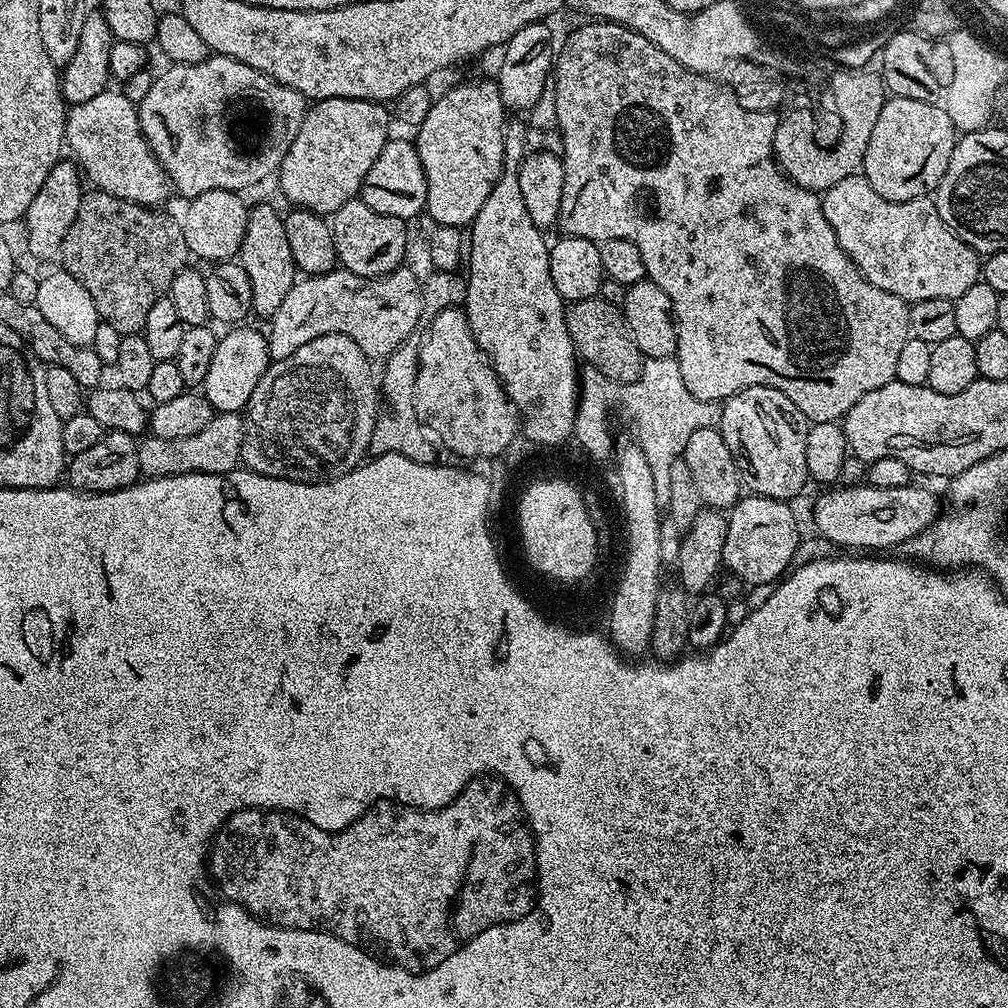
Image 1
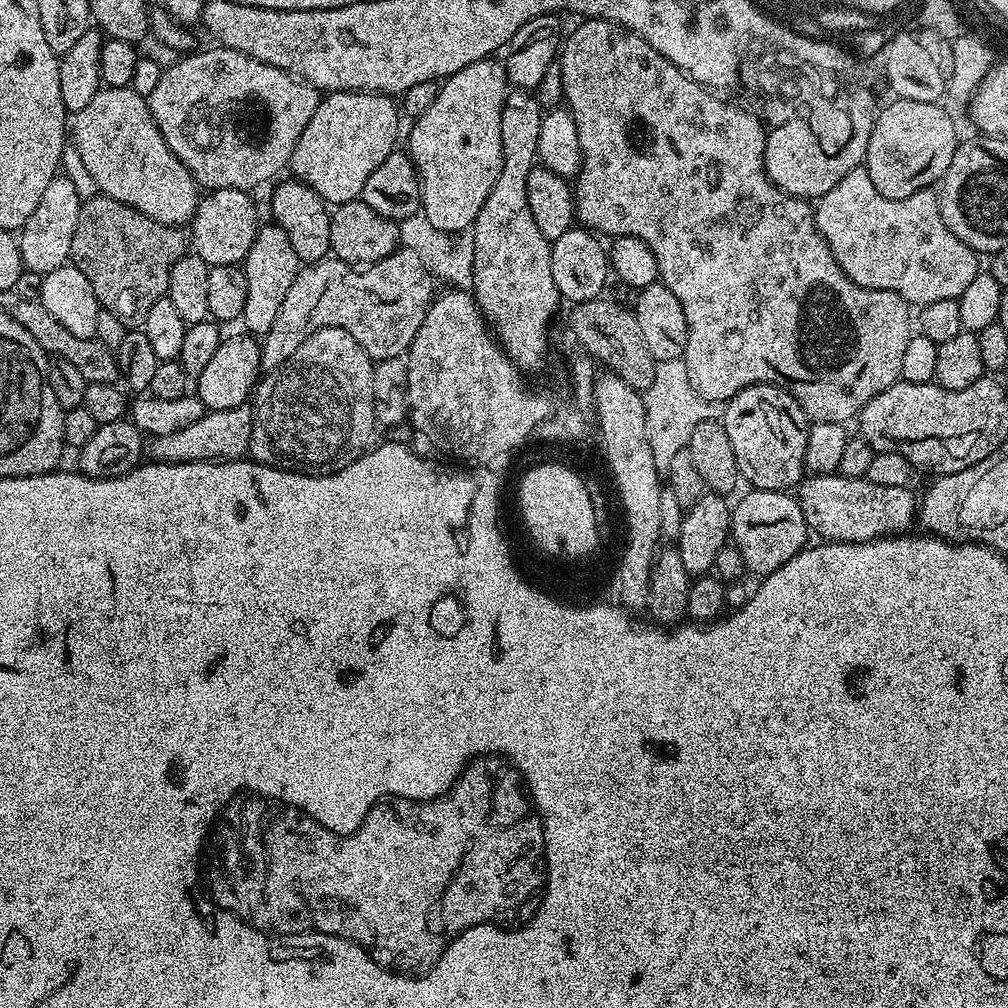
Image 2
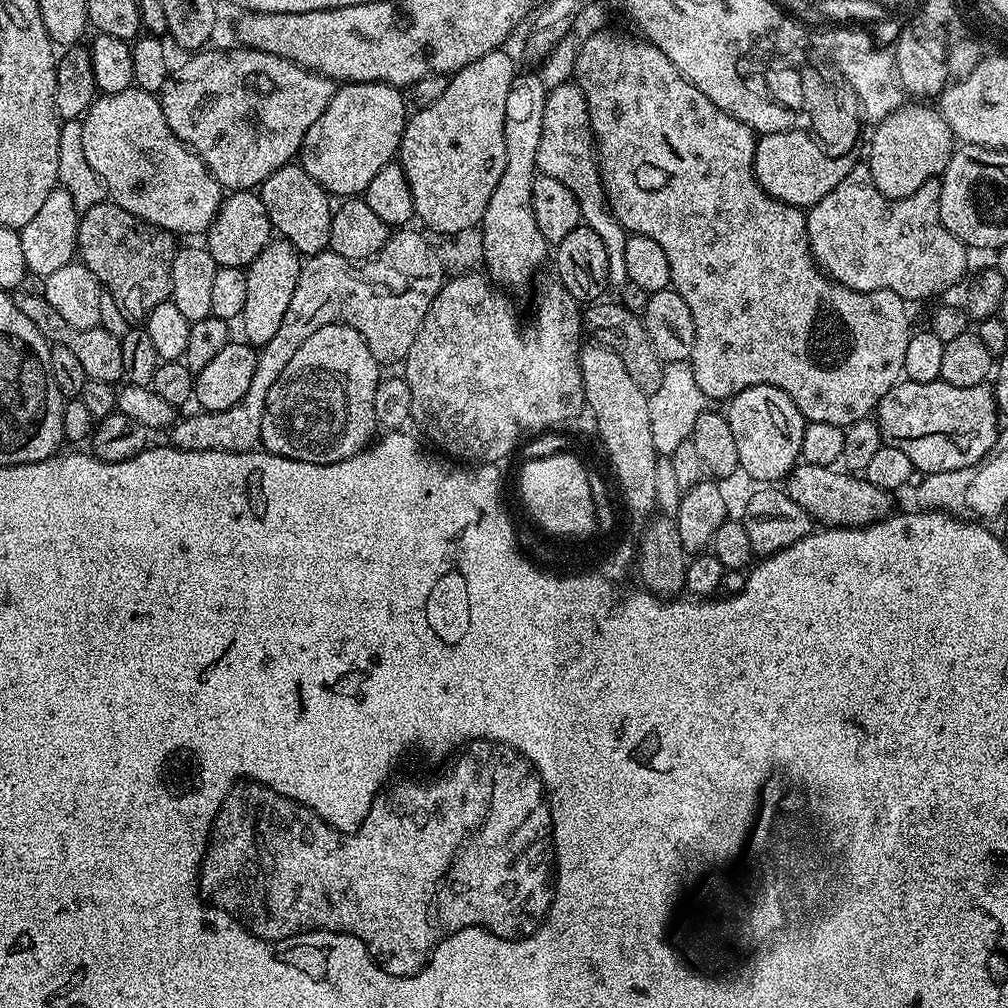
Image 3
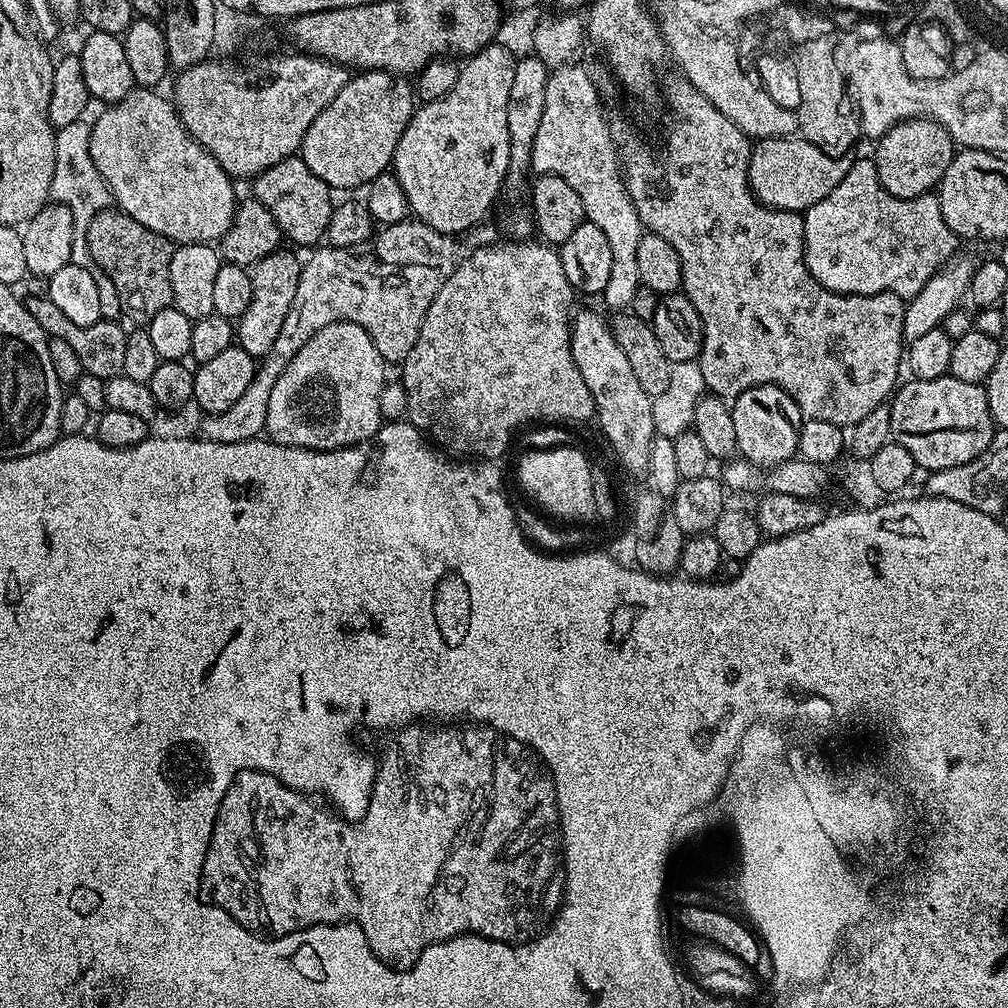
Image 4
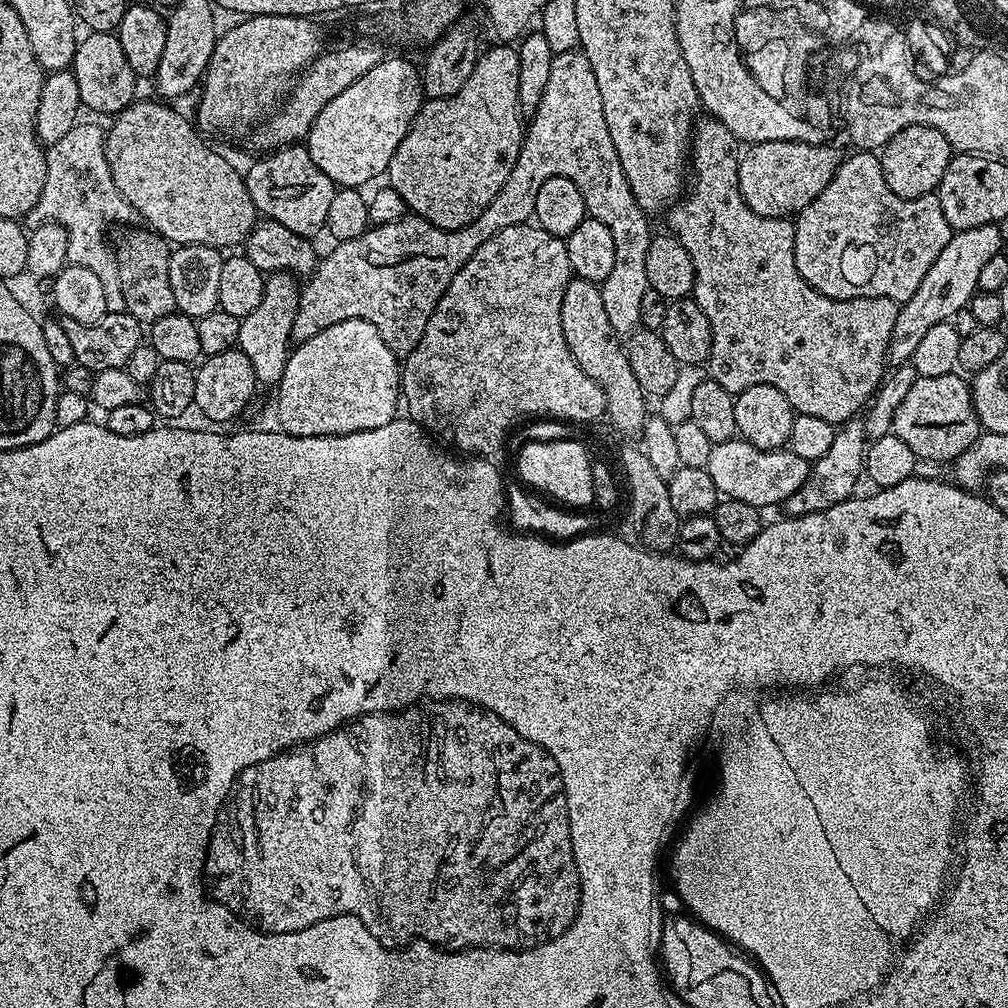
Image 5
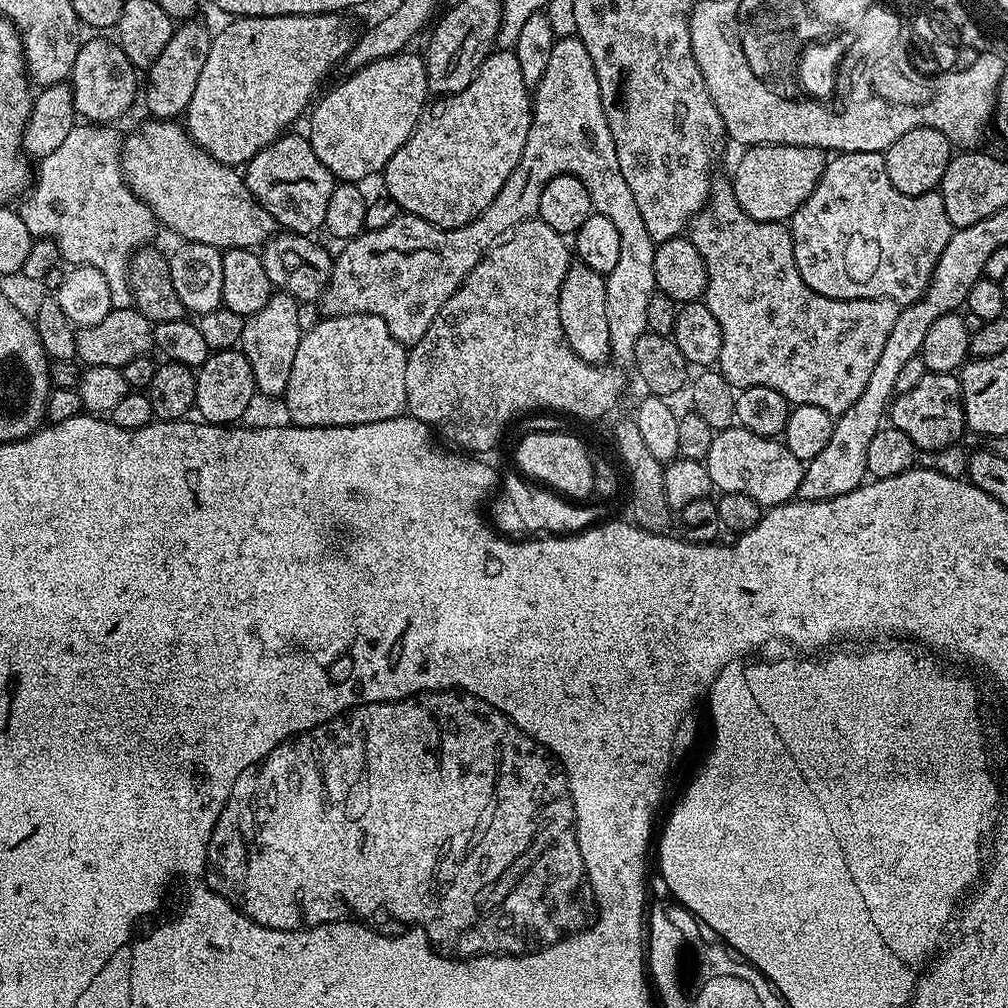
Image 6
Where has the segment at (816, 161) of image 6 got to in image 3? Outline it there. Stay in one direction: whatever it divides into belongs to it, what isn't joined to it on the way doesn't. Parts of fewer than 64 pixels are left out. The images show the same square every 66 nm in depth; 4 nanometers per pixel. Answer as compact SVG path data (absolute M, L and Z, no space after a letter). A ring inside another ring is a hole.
M766 132L756 141L756 153L754 154L754 170L756 181L762 186L767 196L773 196L795 208L807 210L817 204L858 162L855 155L830 158L822 154L822 150L815 146L807 148L804 144L796 144L792 148L792 160L796 164L788 164L788 132Z

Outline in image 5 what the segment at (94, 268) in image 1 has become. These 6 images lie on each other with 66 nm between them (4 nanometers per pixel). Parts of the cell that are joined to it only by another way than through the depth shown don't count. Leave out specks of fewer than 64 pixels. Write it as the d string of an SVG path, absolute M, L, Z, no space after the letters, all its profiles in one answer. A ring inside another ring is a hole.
M129 227L129 232L120 241L115 241L114 251L118 262L118 278L122 278L125 309L141 325L150 326L158 318L166 318L166 314L176 311L174 293L170 291L170 258L173 249L157 232L139 227Z

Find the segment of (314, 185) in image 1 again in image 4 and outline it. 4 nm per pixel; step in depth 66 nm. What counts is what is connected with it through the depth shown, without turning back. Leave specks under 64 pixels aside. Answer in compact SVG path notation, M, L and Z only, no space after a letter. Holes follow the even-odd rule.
M364 70L353 75L348 85L338 90L338 98L314 118L306 138L300 143L301 160L333 190L360 188L389 171L398 138L414 111L414 88L403 75Z

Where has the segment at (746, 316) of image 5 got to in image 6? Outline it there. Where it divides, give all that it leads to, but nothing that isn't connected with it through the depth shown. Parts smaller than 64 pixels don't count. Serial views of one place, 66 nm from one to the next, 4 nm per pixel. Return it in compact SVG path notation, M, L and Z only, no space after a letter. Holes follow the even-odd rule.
M728 178L713 183L704 209L692 219L690 239L698 254L702 254L702 262L706 262L708 285L702 302L710 314L718 318L718 326L722 326L718 371L733 388L766 386L778 390L789 405L818 406L818 410L826 410L833 418L850 410L850 406L862 398L862 390L866 390L866 382L870 382L870 373L882 355L886 338L890 338L901 305L893 300L831 300L810 290L810 286L802 282L802 274L798 274L794 262L791 231L783 223L771 224L750 218L750 214L738 206Z

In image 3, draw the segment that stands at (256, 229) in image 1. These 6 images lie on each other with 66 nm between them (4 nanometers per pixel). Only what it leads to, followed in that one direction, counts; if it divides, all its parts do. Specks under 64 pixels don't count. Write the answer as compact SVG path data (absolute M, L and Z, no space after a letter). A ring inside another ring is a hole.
M273 238L271 242L254 258L246 271L246 306L242 323L244 323L243 339L253 346L262 346L274 338L278 326L282 326L282 318L286 318L286 306L290 306L290 298L294 298L294 286L298 286L298 274L302 257L290 241Z

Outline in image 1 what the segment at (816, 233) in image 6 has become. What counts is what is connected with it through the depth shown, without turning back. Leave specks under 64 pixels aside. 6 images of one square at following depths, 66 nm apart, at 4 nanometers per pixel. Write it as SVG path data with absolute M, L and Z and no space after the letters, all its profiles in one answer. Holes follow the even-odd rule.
M863 174L842 178L834 186L823 193L822 203L826 222L834 230L842 250L854 262L854 266L878 290L886 290L905 302L915 302L926 298L946 298L955 301L970 286L974 286L982 276L981 257L962 238L955 236L942 222L942 214L938 214L936 201L932 198L894 202L882 198L874 186Z

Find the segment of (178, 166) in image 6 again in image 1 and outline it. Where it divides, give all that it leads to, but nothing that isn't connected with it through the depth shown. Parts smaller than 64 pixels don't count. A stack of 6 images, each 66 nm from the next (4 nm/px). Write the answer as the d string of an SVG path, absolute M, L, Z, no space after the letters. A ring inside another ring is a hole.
M106 90L90 98L90 102L73 104L67 109L64 118L67 151L73 152L71 155L78 161L83 175L92 179L93 189L135 204L164 206L170 181L142 134L138 106L126 98L123 90L112 91Z

